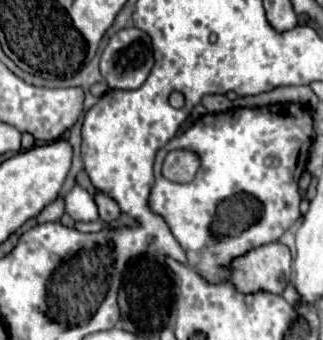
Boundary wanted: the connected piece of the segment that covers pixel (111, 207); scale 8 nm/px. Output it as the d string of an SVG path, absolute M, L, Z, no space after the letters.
M95 192L95 194L93 194L93 200L95 200L95 204L97 204L99 218L101 218L103 222L113 222L113 220L117 220L117 218L121 216L117 202L115 202L113 198L109 198L107 194Z

